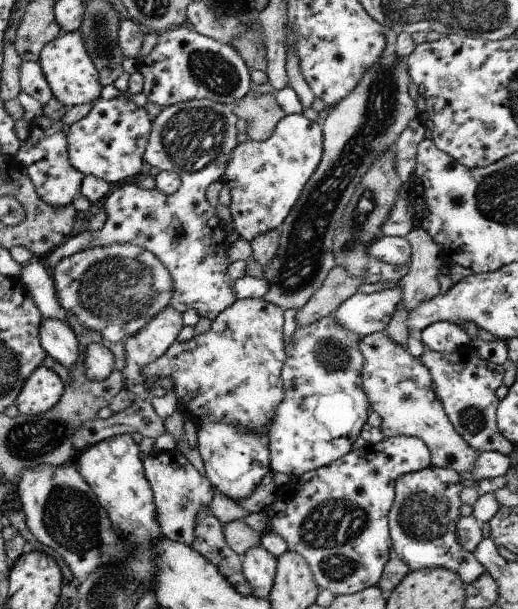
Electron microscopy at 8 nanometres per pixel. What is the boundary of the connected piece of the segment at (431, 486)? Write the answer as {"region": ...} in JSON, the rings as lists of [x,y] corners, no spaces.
{"region":[[[433,465],[422,470],[402,475],[395,482],[395,497],[388,513],[388,526],[392,539],[392,553],[399,556],[412,571],[433,566],[454,571],[466,585],[475,581],[486,569],[477,561],[473,552],[461,547],[458,540],[457,524],[462,517],[459,509],[463,505],[460,493],[462,490],[461,475],[451,468],[438,468]]]}

